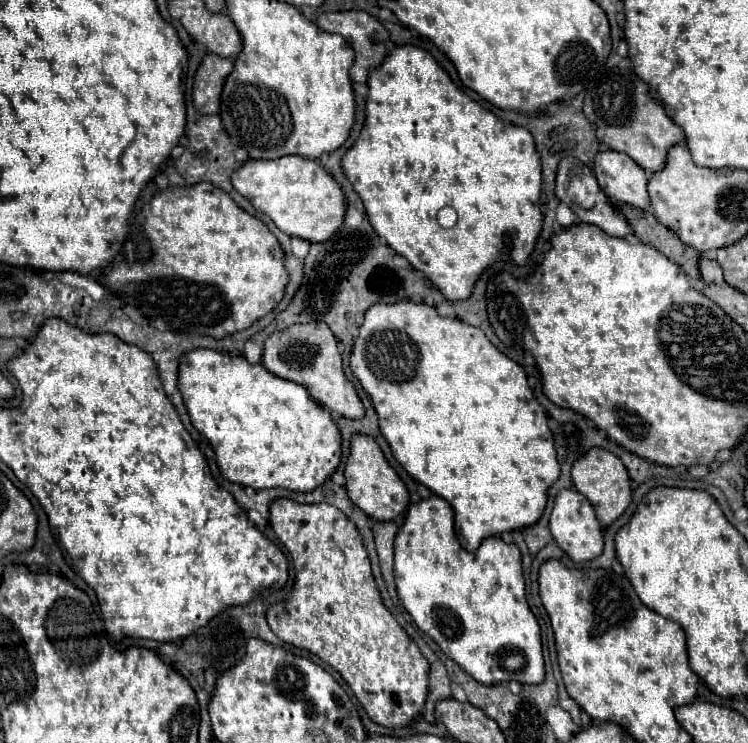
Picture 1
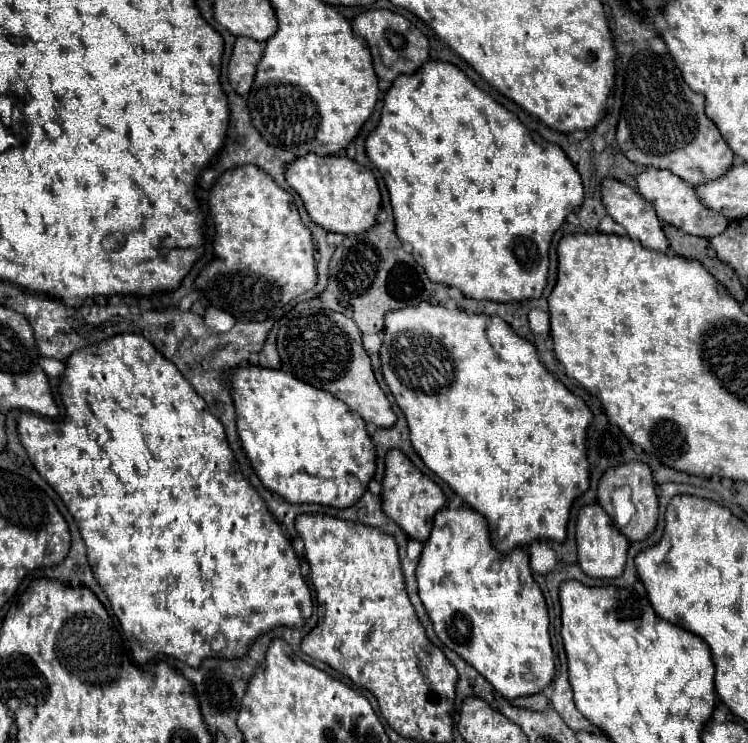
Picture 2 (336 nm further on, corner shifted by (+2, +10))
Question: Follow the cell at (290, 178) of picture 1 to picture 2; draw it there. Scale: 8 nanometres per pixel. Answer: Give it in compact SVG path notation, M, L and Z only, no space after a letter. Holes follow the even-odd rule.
M307 153L305 157L299 157L295 163L287 165L287 183L301 195L309 217L321 225L323 229L331 231L331 233L343 233L343 235L359 235L365 233L367 229L371 229L375 225L377 213L381 209L381 193L375 181L375 175L359 165L357 161L349 159L349 157L337 157L337 155L317 155L317 153Z

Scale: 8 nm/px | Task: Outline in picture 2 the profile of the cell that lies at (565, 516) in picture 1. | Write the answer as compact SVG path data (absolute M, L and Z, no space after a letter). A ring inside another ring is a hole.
M595 503L587 505L579 511L577 519L577 559L583 573L595 579L615 579L623 575L625 561L627 561L627 549L629 541L621 535L621 531L615 527L613 519Z

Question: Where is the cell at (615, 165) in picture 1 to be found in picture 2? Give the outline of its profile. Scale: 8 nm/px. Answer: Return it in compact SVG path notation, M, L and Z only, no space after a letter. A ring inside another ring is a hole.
M649 167L645 171L641 171L637 175L637 185L639 185L639 193L651 201L655 205L655 211L657 211L657 217L667 223L667 225L673 225L677 229L681 229L683 233L689 233L689 235L697 235L697 237L715 237L719 235L731 221L727 217L721 217L721 213L715 213L713 209L707 209L699 199L697 199L697 193L695 193L695 187L693 185L687 185L687 181L679 179L677 175L673 175L671 171L663 171L663 169L655 169L655 167Z

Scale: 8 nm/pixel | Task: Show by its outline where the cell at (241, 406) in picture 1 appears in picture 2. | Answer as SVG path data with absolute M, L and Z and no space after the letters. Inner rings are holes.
M243 365L231 377L231 385L235 391L239 439L257 477L269 491L281 495L289 503L319 503L339 509L351 507L363 497L375 475L377 455L365 421L355 411L347 409L347 405L331 393L319 391L277 369Z

